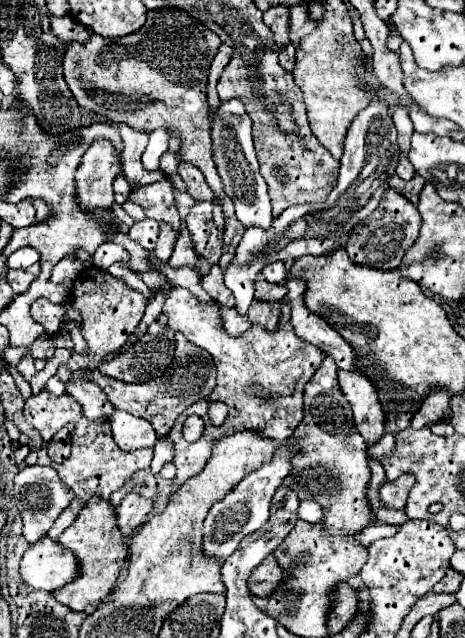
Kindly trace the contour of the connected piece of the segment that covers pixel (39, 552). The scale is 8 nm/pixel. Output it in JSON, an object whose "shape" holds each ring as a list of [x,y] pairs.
{"shape":[[[46,536],[26,550],[22,556],[20,574],[28,586],[54,592],[80,576],[80,564],[72,550]]]}

